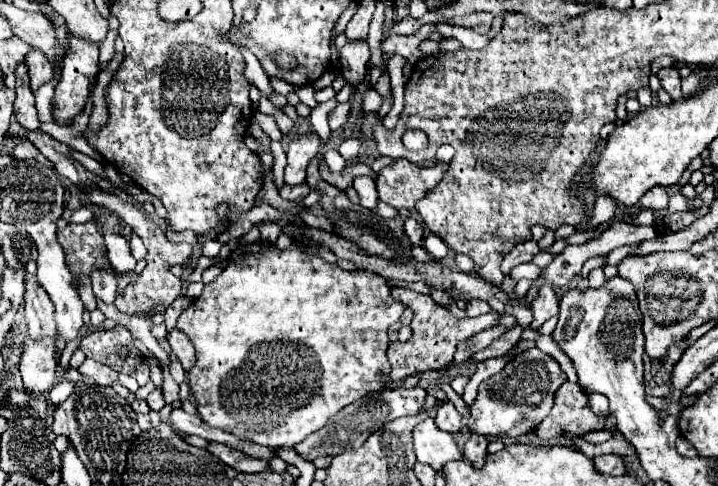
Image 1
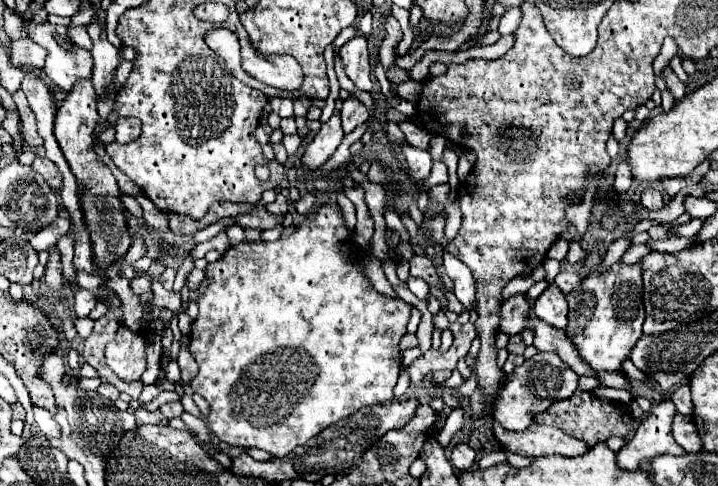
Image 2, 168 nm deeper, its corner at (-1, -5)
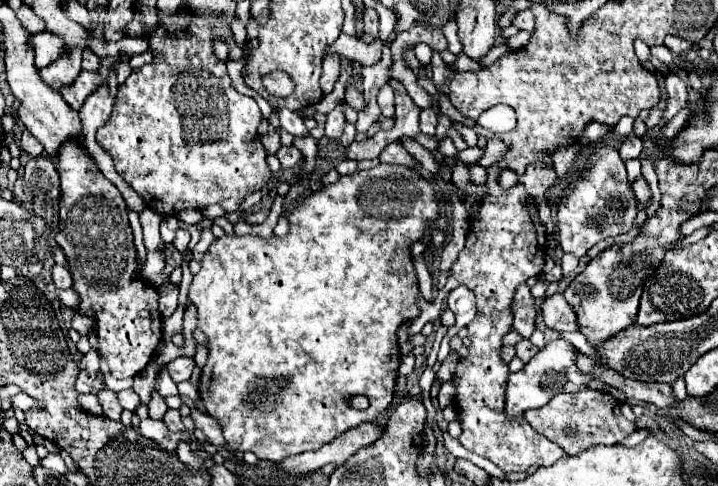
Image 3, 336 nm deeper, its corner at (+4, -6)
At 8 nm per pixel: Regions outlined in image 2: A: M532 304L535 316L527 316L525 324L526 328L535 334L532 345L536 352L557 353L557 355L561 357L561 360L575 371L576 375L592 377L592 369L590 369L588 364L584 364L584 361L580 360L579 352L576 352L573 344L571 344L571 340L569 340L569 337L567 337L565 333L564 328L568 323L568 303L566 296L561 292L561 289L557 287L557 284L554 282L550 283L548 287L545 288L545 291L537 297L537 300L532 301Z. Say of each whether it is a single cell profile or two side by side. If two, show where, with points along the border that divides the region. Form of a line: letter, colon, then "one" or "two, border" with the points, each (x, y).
A: two, border (535, 316), (538, 316), (552, 326), (563, 329)

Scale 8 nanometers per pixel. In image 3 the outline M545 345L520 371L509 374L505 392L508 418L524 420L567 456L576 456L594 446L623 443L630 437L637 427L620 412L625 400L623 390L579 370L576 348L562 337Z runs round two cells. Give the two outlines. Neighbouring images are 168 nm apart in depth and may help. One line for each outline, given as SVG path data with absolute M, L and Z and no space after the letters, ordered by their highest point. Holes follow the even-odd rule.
M562 337L545 344L540 352L531 358L520 371L509 374L509 381L505 392L505 412L508 418L519 417L528 409L542 408L555 394L578 393L579 390L594 390L611 394L623 403L625 394L623 390L605 384L602 379L578 369L577 350Z
M579 390L578 393L555 394L542 408L528 409L522 420L532 426L542 437L562 448L567 456L576 456L584 450L599 445L623 443L637 427L620 412L623 403L611 394L594 390Z

